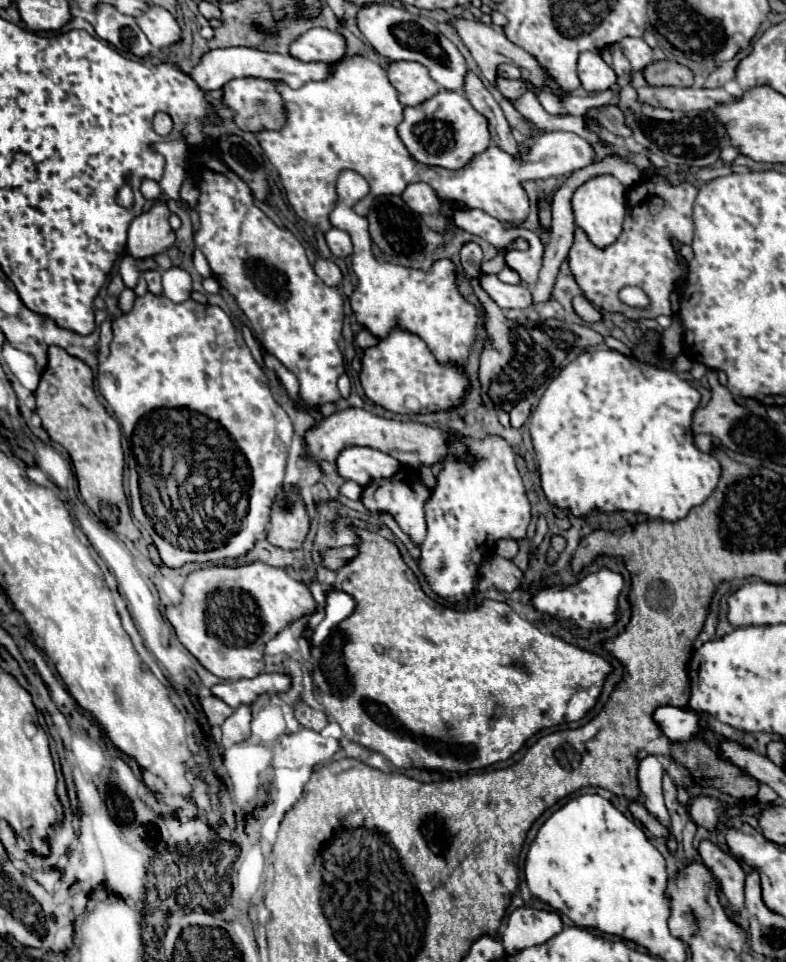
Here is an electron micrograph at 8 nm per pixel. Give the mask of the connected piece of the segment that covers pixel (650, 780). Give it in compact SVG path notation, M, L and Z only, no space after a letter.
M648 756L640 762L638 780L644 796L644 806L652 816L656 816L664 826L668 826L670 820L662 798L662 776L664 776L664 768L656 756Z

